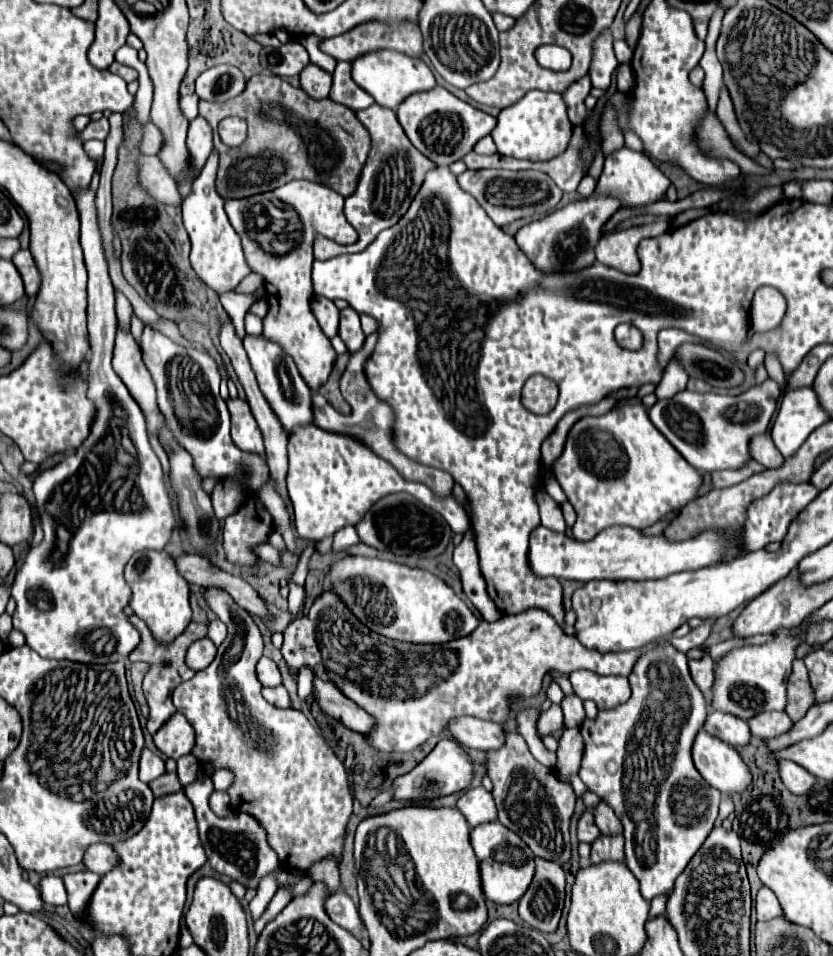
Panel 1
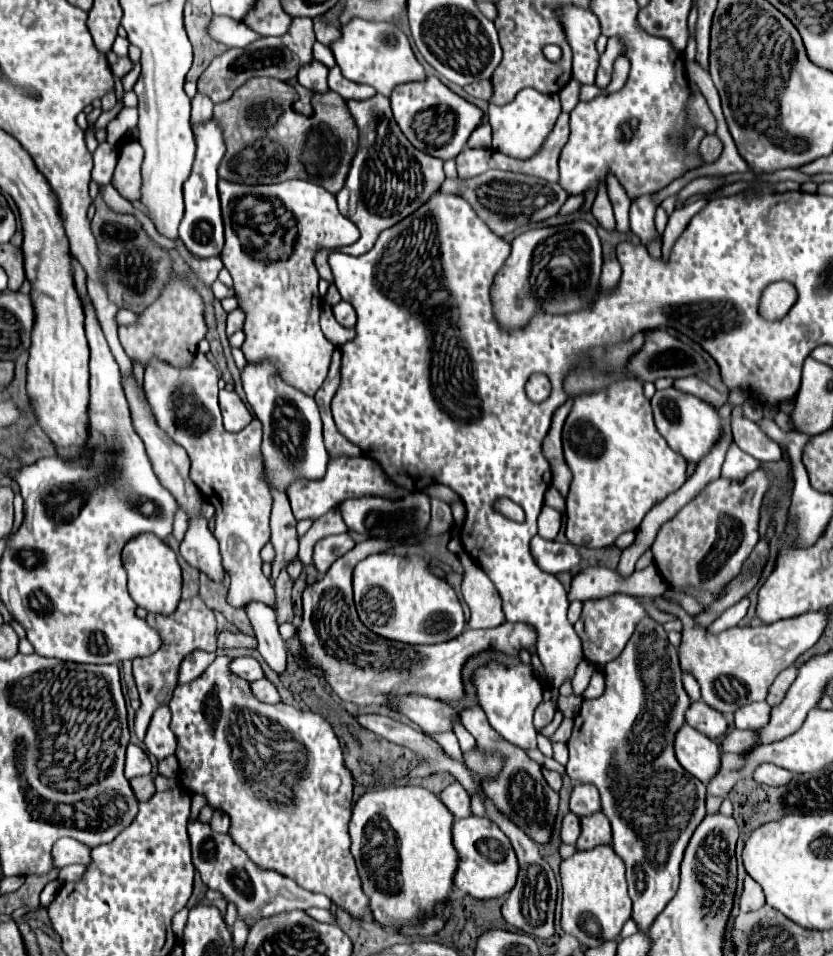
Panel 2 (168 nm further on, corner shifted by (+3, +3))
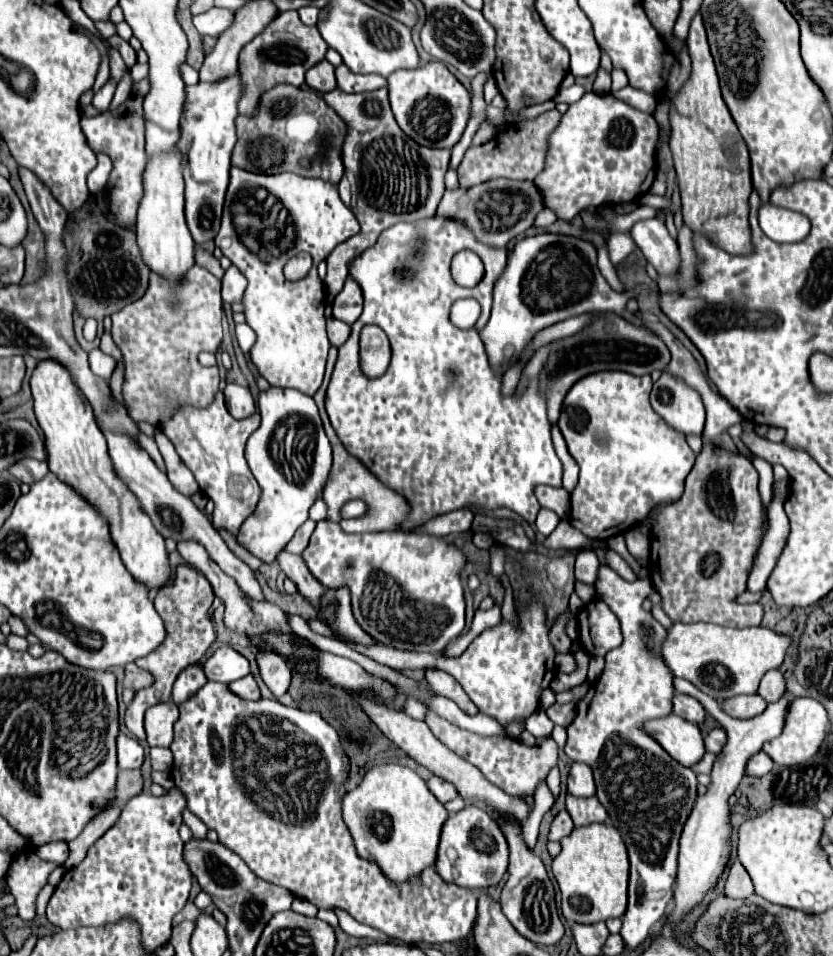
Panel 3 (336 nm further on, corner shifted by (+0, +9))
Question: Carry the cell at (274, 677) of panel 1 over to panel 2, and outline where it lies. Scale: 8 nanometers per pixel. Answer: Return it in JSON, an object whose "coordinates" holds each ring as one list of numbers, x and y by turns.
{"coordinates":[[232,658,230,672,234,672,234,676,244,678,248,682,264,678,264,672,262,672,260,664,254,658]]}

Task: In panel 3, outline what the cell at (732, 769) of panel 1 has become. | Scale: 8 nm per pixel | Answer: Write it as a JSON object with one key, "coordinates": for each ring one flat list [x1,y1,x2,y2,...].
{"coordinates":[[677,714,653,720,645,728,677,762,687,768,695,766,707,752,701,728,693,722,677,718]]}

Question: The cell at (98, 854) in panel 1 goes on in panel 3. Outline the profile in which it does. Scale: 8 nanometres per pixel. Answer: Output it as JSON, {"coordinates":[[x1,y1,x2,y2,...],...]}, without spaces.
{"coordinates":[[49,842,49,844,37,848,37,856,47,862,63,864,69,858,69,846,67,846,67,842]]}

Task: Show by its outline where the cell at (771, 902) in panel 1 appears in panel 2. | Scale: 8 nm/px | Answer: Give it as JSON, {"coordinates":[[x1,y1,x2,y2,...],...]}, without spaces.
{"coordinates":[[750,876,744,878,744,890,740,894,740,910,742,912,750,912,750,910,758,910,764,906,764,892,758,884,754,884,754,880,750,880]]}

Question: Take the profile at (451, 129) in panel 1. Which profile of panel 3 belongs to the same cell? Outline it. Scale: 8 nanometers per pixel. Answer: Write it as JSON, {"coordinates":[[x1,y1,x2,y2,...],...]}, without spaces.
{"coordinates":[[429,62,415,70,397,70,389,78,391,110,399,128,421,146,453,148,469,120,471,94,441,62]]}

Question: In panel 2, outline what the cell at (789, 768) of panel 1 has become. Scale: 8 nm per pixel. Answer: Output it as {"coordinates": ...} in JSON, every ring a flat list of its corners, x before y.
{"coordinates":[[766,762,754,770,754,780,766,786,784,786,790,782,790,778,792,774,788,770,782,770,780,766,766,764]]}

